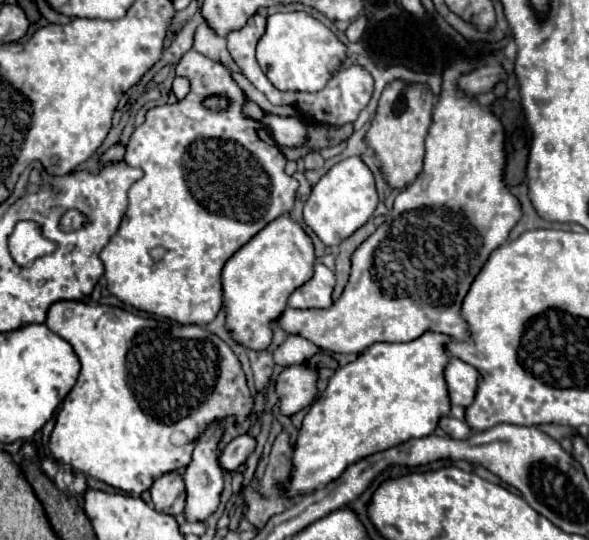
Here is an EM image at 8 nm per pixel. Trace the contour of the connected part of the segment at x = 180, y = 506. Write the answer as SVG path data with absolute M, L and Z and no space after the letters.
M170 472L160 476L152 488L152 504L158 512L170 514L170 516L178 516L184 512L184 500L186 500L186 492L184 492L184 480L180 474Z

